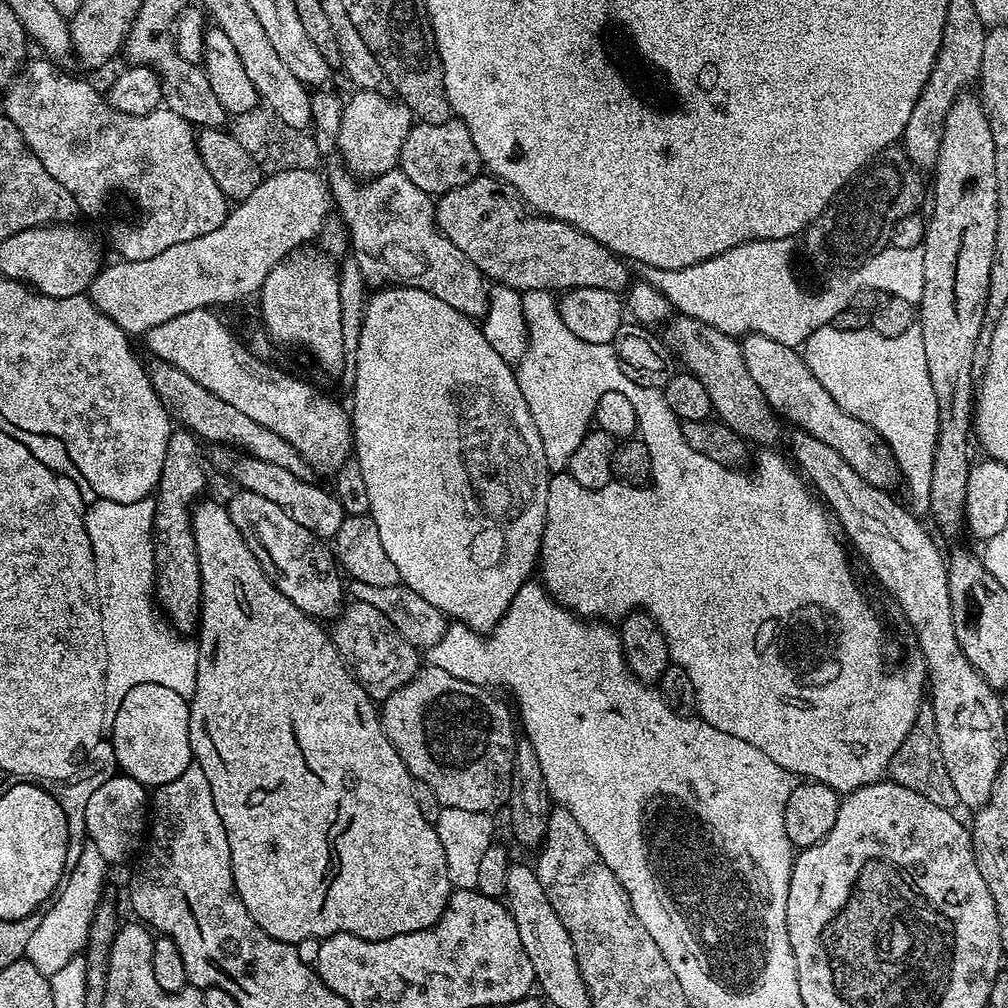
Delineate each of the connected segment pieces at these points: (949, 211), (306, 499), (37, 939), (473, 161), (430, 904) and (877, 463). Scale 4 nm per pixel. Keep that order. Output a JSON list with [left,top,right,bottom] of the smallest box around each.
[[918,94,998,536],[216,446,346,542],[24,854,106,974],[398,118,482,198],[188,499,454,946],[742,334,894,489]]

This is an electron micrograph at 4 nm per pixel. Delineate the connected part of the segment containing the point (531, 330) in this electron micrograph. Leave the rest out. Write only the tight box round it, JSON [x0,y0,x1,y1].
[515,290,624,473]

